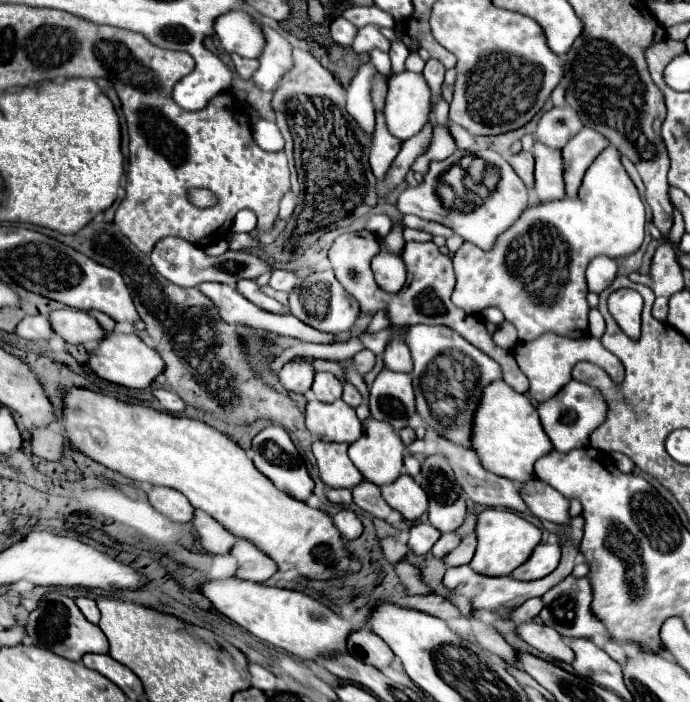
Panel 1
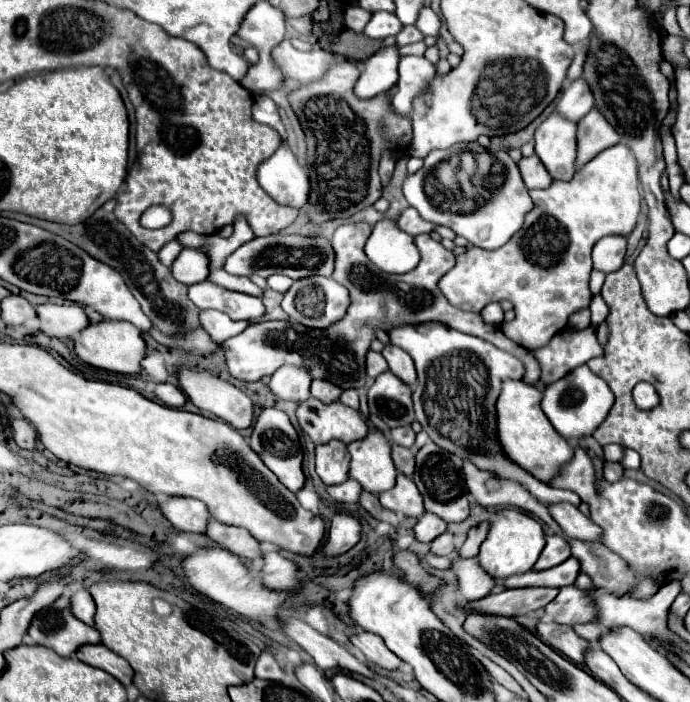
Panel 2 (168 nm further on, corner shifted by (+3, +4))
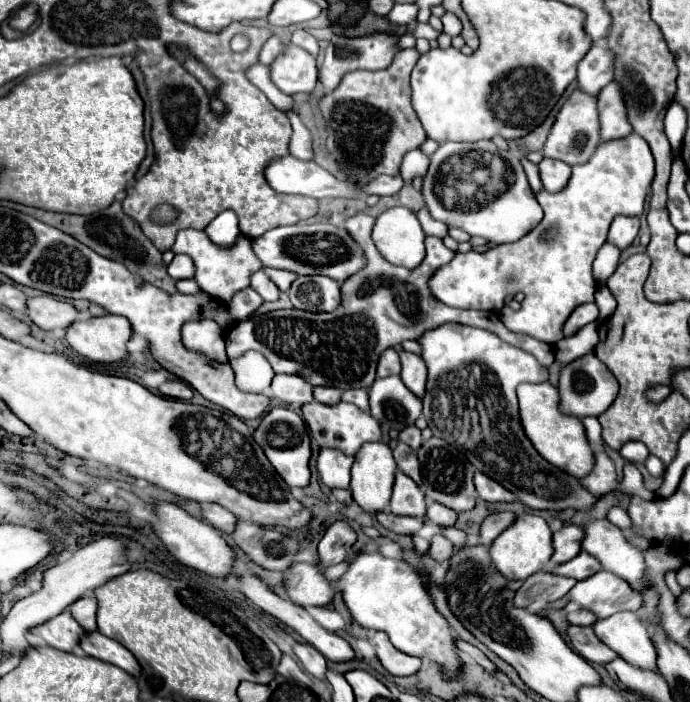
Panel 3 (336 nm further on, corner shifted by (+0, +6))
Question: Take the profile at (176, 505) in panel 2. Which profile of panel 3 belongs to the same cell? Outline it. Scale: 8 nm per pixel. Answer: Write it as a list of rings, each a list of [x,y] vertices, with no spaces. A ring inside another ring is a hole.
[[[206,503],[202,505],[202,519],[208,521],[212,527],[220,529],[222,533],[232,533],[234,531],[234,523],[238,521],[228,509],[216,505],[216,503]]]

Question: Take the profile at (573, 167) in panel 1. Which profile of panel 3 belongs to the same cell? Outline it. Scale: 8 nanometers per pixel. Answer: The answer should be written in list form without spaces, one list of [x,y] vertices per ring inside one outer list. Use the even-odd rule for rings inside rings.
[[[612,81],[598,95],[598,113],[600,113],[600,143],[628,137],[632,127],[626,119],[626,107],[620,87]]]

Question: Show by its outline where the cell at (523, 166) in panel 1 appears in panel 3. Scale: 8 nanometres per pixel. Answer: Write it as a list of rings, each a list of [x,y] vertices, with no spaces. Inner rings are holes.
[[[542,159],[538,163],[538,171],[540,171],[540,179],[542,179],[542,185],[546,191],[560,191],[564,189],[564,185],[568,183],[570,179],[570,167],[562,161],[556,161],[556,159]]]

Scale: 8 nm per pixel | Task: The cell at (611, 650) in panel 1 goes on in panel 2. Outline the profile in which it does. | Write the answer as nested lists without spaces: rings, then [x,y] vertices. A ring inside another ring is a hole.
[[[583,623],[583,625],[575,625],[573,629],[577,631],[577,635],[581,635],[583,639],[589,639],[591,643],[597,643],[597,639],[603,633],[603,629],[597,623]]]

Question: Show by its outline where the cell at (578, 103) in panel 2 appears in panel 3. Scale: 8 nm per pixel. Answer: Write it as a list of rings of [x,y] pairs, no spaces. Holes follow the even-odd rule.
[[[594,45],[578,65],[578,89],[584,89],[584,93],[592,93],[592,97],[598,97],[600,89],[604,89],[604,85],[612,81],[612,59],[614,57],[608,47]]]

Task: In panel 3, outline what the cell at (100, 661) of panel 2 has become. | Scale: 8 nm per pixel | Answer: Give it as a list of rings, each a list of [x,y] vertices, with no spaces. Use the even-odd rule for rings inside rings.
[[[98,631],[86,633],[80,641],[80,647],[86,651],[86,655],[112,663],[112,665],[124,669],[126,673],[130,673],[132,677],[140,675],[140,665],[138,665],[136,657],[126,647],[122,647],[118,641],[108,639]]]

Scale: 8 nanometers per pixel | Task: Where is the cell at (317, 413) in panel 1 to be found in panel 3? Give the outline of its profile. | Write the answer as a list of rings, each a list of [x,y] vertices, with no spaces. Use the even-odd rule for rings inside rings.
[[[312,401],[302,407],[302,415],[312,431],[312,437],[316,439],[316,443],[320,447],[334,447],[334,449],[344,451],[346,455],[354,455],[358,451],[358,447],[366,441],[380,441],[380,435],[382,435],[380,423],[372,415],[360,411],[352,403],[340,401],[336,405],[324,405],[320,401]]]

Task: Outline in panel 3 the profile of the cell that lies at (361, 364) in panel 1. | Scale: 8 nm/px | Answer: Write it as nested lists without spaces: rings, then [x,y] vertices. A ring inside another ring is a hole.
[[[386,349],[378,361],[378,377],[398,375],[400,373],[400,359],[394,349]]]

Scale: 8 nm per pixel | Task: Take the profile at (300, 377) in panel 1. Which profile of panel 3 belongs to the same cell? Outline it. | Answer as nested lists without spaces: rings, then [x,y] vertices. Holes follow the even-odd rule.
[[[274,375],[272,379],[272,395],[282,403],[292,407],[302,407],[312,401],[312,389],[302,377],[296,375]]]

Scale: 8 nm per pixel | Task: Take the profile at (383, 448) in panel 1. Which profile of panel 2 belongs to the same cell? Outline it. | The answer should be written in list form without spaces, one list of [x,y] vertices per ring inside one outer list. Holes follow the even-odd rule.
[[[369,431],[365,439],[349,443],[349,453],[349,477],[365,491],[383,493],[393,487],[397,471],[391,459],[391,443],[381,431]]]

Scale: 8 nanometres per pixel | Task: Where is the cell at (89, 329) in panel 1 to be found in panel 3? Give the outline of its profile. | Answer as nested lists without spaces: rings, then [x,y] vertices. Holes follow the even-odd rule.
[[[40,295],[28,301],[28,317],[44,331],[52,331],[54,327],[66,329],[76,321],[78,309],[54,295]]]

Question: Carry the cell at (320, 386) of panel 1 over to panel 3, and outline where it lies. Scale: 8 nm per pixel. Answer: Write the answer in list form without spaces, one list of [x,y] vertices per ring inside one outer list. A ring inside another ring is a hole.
[[[314,387],[314,399],[324,405],[336,405],[342,397],[342,389],[336,387]]]

